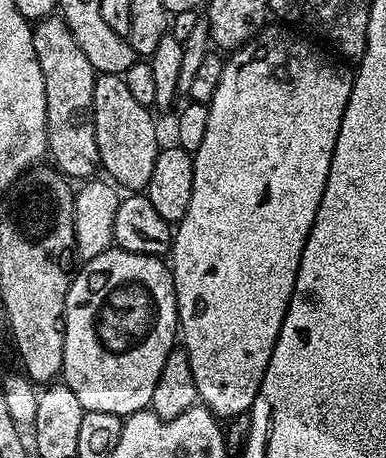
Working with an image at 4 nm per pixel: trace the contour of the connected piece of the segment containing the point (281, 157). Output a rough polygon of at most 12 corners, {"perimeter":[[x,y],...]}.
{"perimeter":[[225,59],[171,270],[197,398],[252,408],[353,75]]}

